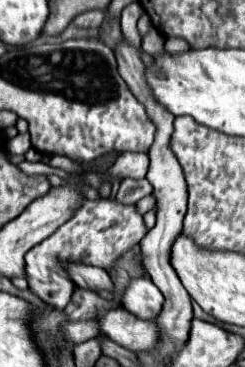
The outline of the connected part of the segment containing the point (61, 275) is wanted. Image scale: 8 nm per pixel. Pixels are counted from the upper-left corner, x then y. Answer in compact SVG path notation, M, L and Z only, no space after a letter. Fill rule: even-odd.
M115 198L83 200L63 226L59 226L49 238L39 242L25 254L29 288L47 304L53 304L57 310L63 310L75 292L75 284L67 274L69 264L87 264L111 270L115 268L115 262L127 250L137 246L145 234L147 228L143 216L137 212L135 206L121 204Z

